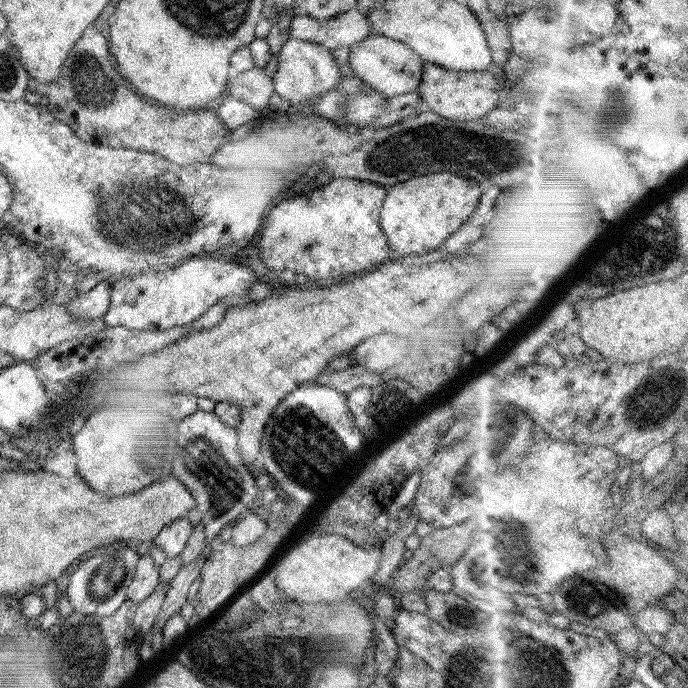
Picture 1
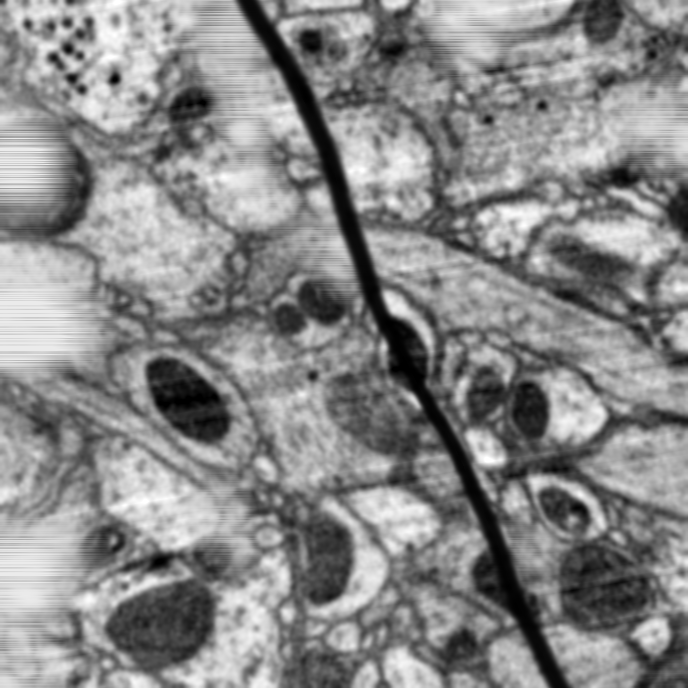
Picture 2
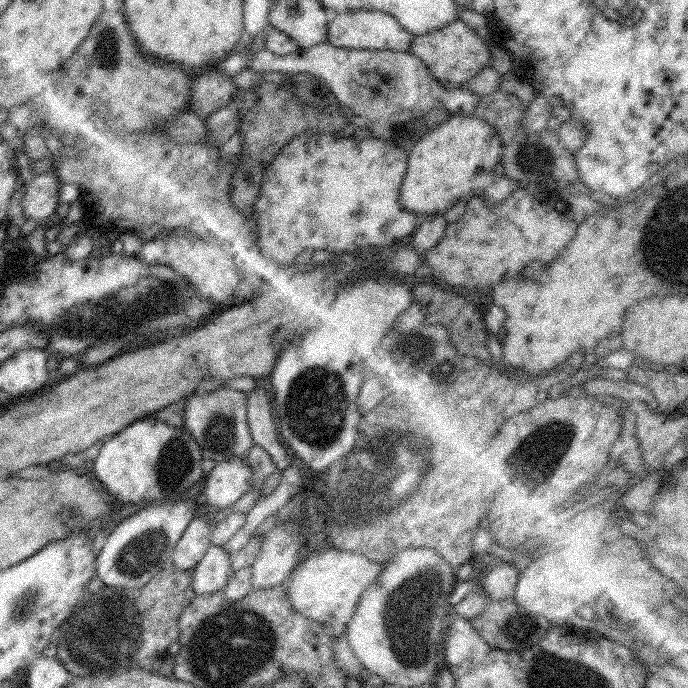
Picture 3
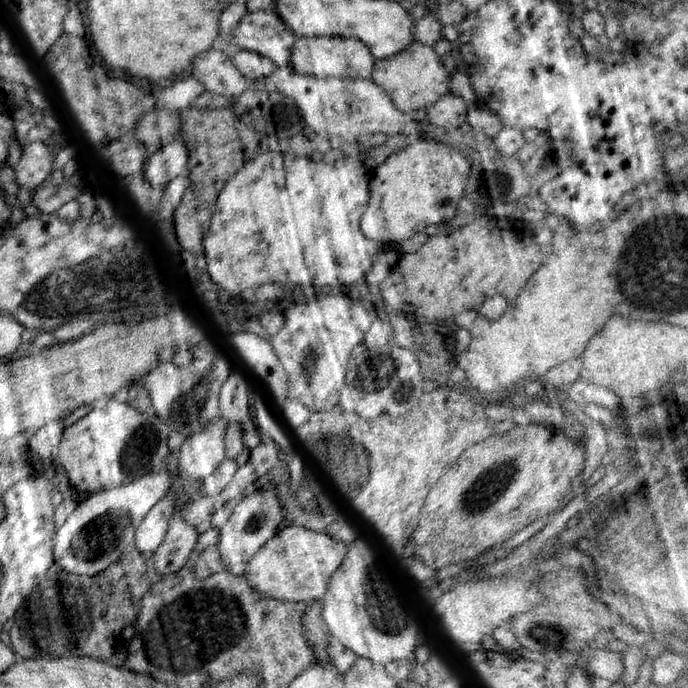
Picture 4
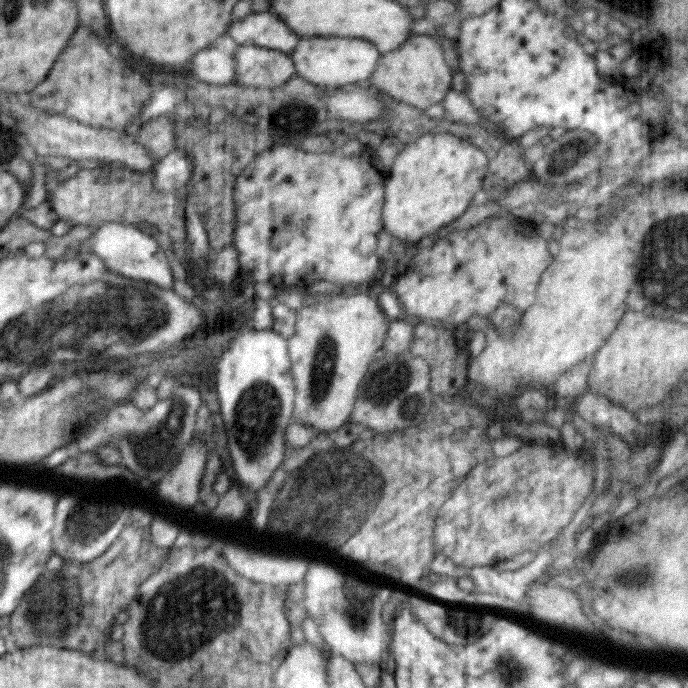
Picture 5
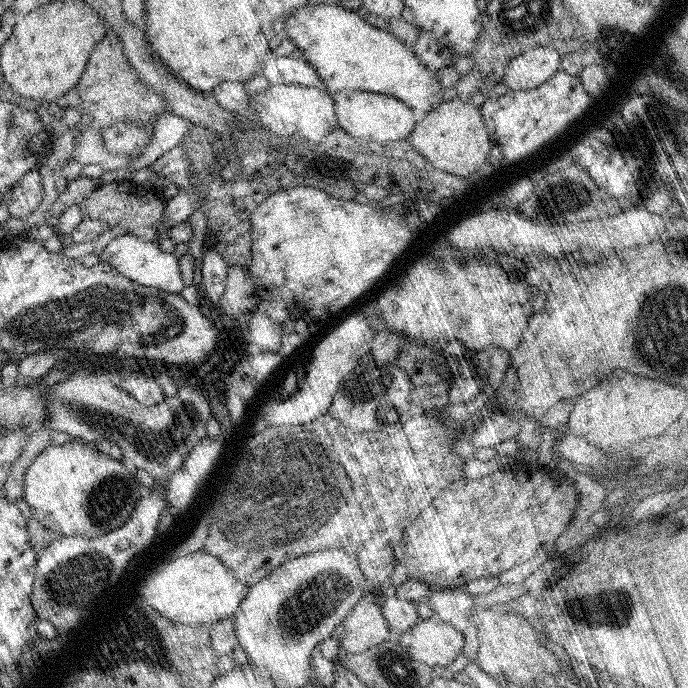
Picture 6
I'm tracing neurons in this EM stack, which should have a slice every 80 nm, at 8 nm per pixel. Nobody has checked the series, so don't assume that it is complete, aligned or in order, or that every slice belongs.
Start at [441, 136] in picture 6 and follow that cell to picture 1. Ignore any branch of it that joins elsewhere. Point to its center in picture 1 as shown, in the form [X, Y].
[452, 95]

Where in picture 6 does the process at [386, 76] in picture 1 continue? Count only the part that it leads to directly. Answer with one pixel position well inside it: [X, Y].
[379, 119]

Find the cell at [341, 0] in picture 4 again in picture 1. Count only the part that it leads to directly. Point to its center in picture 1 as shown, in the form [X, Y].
[448, 35]

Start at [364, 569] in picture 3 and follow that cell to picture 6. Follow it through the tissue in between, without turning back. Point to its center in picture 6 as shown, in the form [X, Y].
[197, 589]

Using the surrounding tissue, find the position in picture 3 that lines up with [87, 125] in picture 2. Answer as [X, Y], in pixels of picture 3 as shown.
[643, 183]

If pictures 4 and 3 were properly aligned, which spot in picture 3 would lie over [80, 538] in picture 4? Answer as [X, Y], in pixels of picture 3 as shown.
[121, 556]

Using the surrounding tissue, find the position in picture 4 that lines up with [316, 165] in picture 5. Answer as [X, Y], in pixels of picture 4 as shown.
[300, 169]

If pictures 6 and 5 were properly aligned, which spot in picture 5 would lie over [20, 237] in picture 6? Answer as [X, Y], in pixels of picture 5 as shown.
[2, 244]

